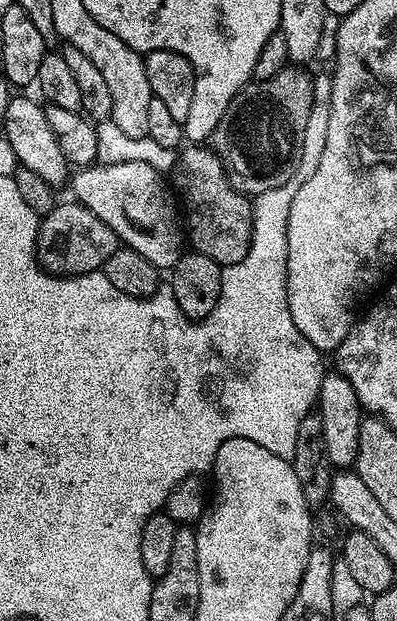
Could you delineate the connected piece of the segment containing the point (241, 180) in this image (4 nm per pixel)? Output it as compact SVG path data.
M286 67L271 79L240 89L227 107L225 120L215 127L211 148L225 162L233 176L233 186L240 193L256 195L271 191L271 187L283 187L295 175L303 147L303 130L313 106L313 77L301 69L304 68Z

